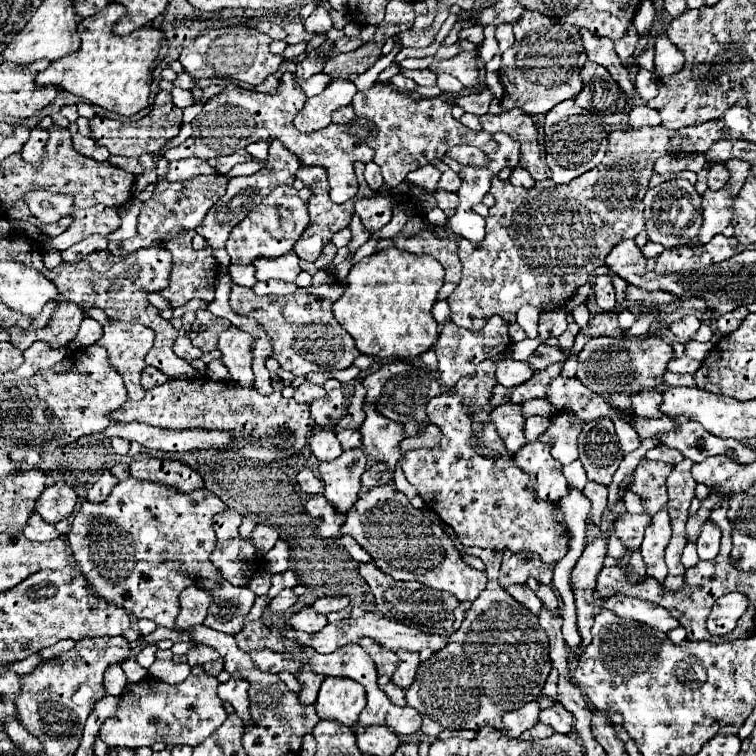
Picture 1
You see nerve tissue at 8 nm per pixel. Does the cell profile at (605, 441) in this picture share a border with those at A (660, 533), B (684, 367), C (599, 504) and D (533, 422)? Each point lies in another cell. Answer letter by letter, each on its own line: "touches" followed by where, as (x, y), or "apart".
A: apart
B: apart
C: touches (598, 483)
D: apart

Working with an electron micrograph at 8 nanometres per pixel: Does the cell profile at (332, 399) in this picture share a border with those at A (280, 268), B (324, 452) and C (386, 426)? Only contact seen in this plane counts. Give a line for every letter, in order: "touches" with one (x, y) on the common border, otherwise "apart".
A: apart
B: touches (325, 428)
C: apart

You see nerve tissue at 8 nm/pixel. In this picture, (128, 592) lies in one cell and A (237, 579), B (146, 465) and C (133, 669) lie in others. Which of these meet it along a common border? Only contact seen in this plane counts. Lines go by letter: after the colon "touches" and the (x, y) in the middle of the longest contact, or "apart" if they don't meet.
A: touches (215, 544)
B: touches (166, 485)
C: apart

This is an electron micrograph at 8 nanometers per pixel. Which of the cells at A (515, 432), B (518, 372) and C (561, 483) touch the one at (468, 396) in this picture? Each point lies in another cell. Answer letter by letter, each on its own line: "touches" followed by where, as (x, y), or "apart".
A: touches (498, 435)
B: touches (505, 359)
C: touches (531, 482)

